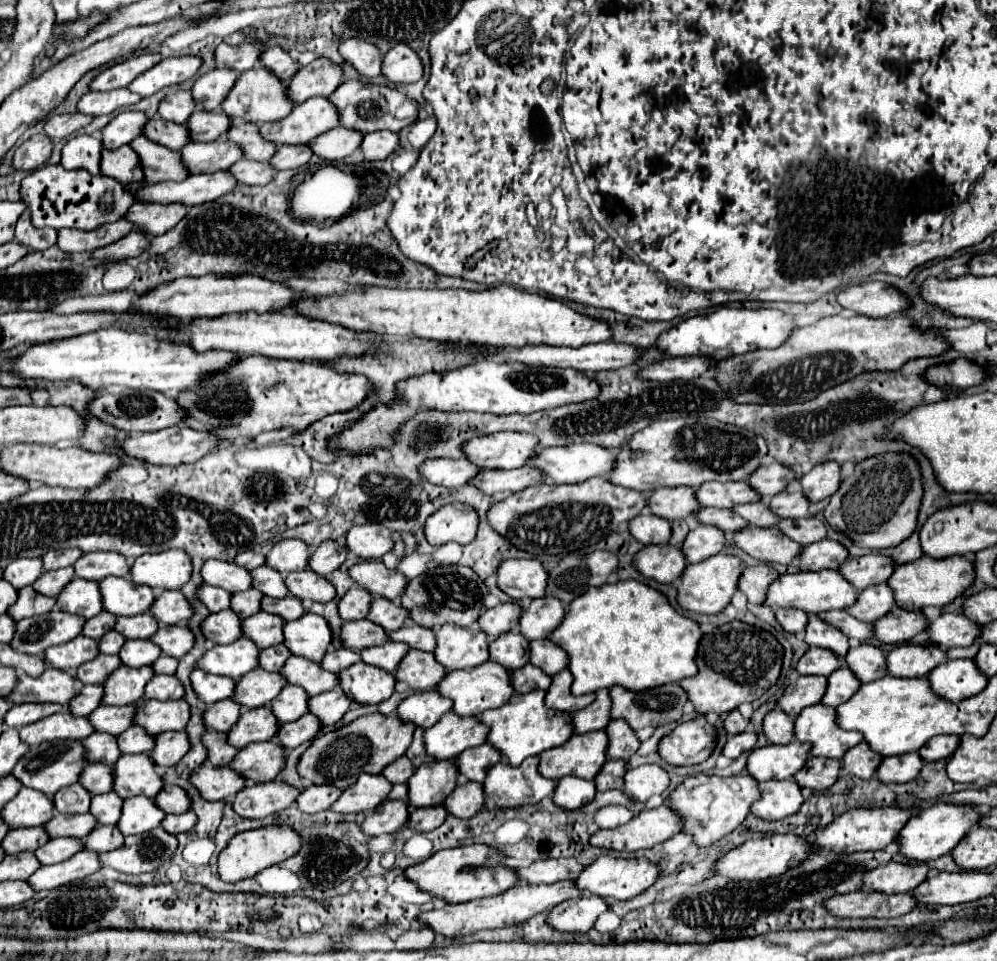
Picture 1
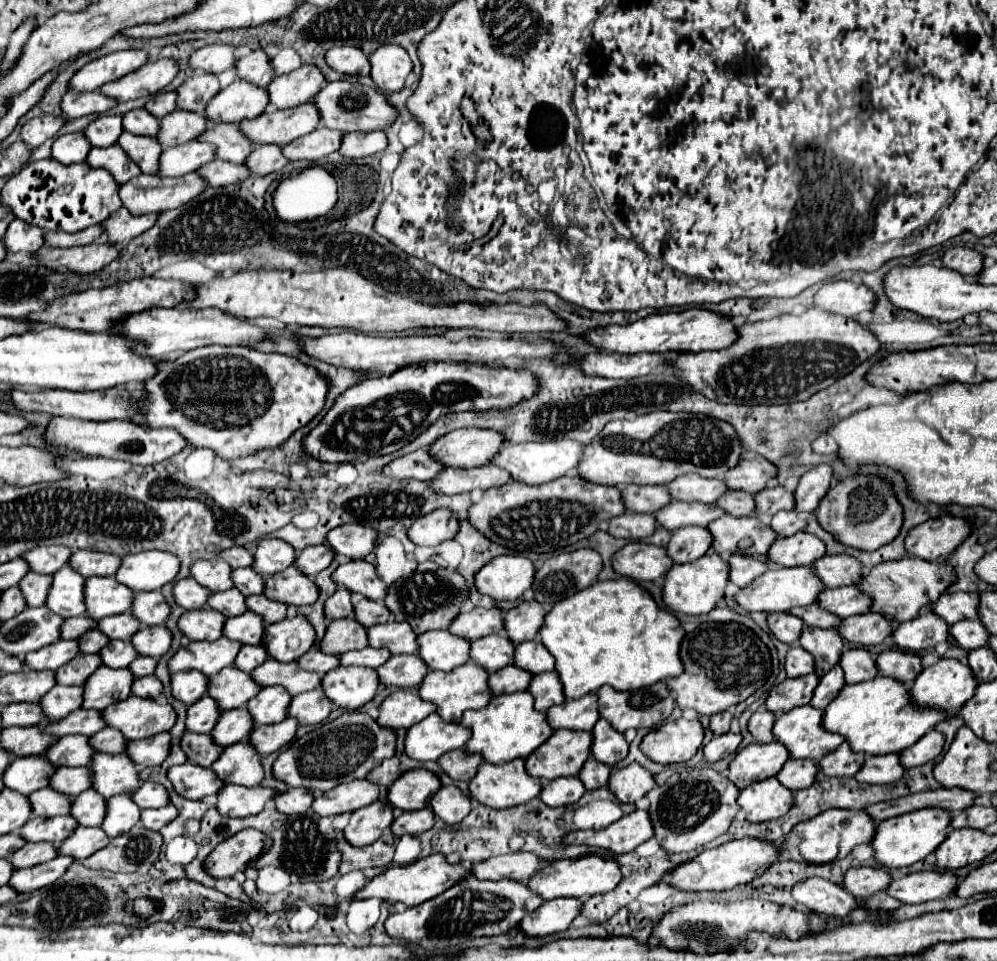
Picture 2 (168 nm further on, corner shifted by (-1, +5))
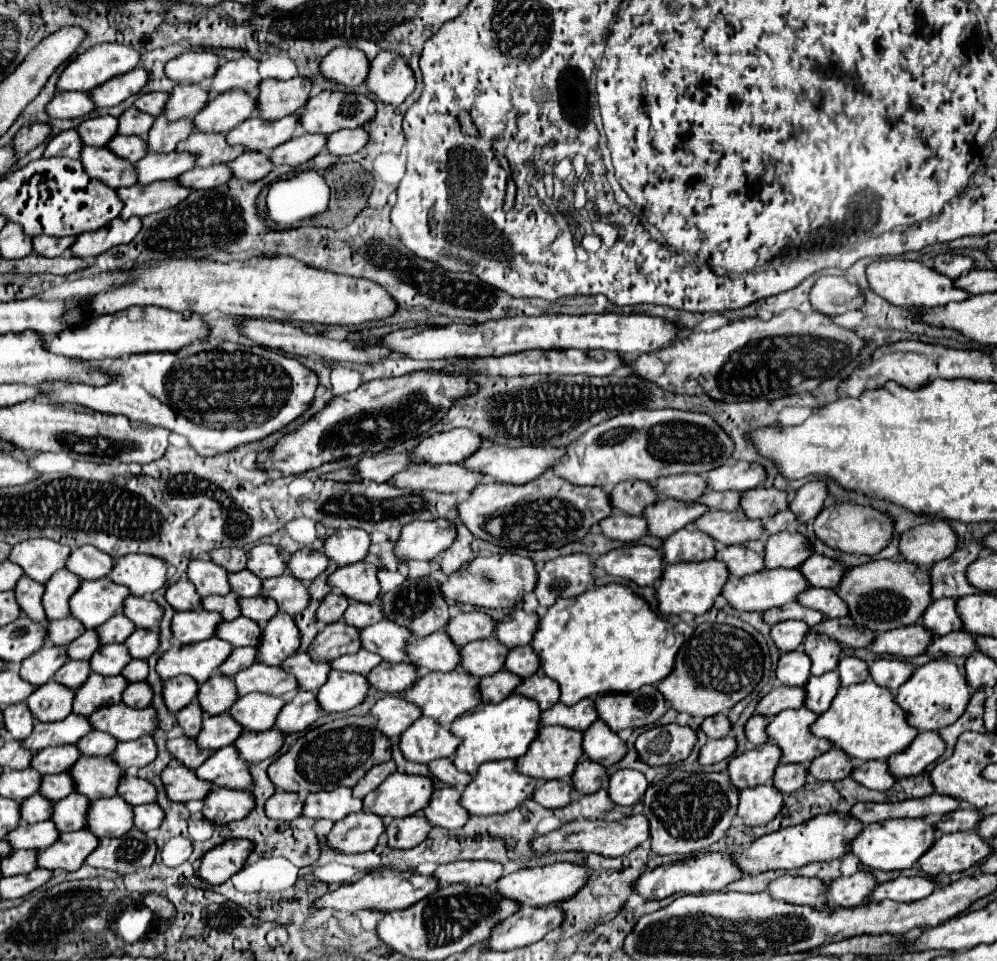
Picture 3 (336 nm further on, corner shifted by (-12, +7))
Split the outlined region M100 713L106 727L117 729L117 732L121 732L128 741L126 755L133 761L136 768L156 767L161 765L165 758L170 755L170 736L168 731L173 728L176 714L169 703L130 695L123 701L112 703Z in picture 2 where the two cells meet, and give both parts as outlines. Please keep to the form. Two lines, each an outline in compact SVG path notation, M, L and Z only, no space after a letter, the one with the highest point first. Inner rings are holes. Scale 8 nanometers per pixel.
M130 695L100 711L106 727L117 729L129 742L145 740L173 728L176 714L169 703Z
M169 732L146 737L145 740L133 740L127 743L126 755L136 768L153 768L161 765L170 751Z

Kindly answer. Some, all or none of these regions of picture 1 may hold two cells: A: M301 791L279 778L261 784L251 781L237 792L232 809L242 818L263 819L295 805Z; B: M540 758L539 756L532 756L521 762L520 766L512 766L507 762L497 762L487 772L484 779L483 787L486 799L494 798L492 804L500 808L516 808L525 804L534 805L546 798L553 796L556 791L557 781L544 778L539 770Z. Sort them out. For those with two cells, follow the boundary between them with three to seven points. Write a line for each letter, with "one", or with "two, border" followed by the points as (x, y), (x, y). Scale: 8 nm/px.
A: one
B: one

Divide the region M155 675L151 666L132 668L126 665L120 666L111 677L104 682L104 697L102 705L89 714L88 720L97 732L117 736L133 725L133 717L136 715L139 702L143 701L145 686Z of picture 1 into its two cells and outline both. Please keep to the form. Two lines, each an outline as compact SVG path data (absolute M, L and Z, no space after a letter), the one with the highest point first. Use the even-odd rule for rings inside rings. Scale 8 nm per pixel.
M120 666L104 682L102 705L125 706L143 701L145 686L155 675L151 666L132 668Z
M136 702L125 706L100 705L87 717L95 731L117 736L133 725L137 707Z

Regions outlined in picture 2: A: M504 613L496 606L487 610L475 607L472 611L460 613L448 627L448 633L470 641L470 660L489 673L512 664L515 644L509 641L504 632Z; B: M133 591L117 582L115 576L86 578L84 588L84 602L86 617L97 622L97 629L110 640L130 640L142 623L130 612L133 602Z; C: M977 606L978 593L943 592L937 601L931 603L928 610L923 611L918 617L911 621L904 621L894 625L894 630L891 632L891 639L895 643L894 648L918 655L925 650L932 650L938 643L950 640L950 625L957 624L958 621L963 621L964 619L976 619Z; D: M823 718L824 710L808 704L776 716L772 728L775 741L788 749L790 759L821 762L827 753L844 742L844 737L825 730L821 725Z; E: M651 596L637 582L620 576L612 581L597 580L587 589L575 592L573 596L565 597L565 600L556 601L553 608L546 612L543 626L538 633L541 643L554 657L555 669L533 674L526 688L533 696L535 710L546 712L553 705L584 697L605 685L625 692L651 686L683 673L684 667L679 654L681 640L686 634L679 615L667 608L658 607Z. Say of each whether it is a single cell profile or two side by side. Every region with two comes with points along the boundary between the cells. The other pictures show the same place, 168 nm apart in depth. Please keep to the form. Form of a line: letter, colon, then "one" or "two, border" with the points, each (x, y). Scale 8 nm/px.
A: two, border (504, 635), (499, 633), (487, 634), (470, 642)
B: two, border (129, 612), (110, 614), (97, 622)
C: two, border (928, 610), (935, 612), (948, 626)
D: one
E: two, border (554, 670), (558, 676), (565, 700)

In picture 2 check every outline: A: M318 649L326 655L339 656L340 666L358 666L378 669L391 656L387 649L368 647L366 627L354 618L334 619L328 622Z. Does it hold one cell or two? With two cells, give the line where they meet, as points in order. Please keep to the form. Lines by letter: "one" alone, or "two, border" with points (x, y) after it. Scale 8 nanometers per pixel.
A: two, border (367, 646), (348, 650), (339, 656)

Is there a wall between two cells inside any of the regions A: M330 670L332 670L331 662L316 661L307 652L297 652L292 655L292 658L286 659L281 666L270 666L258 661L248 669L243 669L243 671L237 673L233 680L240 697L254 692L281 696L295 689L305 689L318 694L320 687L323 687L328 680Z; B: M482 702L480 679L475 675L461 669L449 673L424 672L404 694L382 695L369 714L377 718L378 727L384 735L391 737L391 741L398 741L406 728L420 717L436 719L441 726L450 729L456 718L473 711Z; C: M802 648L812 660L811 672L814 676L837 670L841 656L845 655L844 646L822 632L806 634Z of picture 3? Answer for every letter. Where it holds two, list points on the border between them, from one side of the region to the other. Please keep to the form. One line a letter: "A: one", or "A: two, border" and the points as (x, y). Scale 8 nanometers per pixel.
A: two, border (281, 667), (295, 677), (299, 689)
B: two, border (403, 694), (404, 697), (419, 708), (423, 715)
C: one

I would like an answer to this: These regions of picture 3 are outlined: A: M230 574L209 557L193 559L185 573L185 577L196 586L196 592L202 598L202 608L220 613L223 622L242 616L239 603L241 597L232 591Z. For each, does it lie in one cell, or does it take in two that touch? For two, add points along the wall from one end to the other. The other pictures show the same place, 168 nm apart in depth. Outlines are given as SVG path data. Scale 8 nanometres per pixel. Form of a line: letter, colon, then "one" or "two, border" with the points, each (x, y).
A: two, border (232, 591), (225, 594), (210, 594), (202, 598)

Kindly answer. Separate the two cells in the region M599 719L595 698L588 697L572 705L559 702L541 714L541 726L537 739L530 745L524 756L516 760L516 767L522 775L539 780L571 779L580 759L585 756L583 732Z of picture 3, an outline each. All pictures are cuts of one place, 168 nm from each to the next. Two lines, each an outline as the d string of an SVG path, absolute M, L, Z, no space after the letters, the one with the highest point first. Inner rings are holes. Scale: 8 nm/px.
M588 697L572 705L559 702L541 714L541 726L561 726L587 731L599 719L595 698Z
M540 726L537 739L524 756L516 760L516 767L522 775L539 780L571 779L580 759L585 756L583 731L561 726Z

